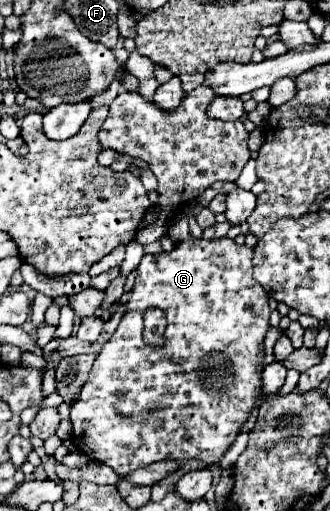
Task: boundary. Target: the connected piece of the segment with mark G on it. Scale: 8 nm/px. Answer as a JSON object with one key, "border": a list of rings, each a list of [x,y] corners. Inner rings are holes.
{"border":[[[187,237],[185,241],[177,243],[173,247],[173,251],[165,253],[155,253],[155,255],[145,255],[137,267],[137,277],[135,277],[135,285],[131,291],[131,297],[125,305],[125,313],[123,319],[117,327],[117,331],[111,335],[111,339],[105,343],[105,347],[101,349],[99,357],[93,363],[93,369],[89,373],[87,383],[83,385],[79,399],[71,405],[71,423],[73,423],[73,443],[77,445],[77,449],[81,453],[85,453],[87,457],[101,461],[105,465],[109,465],[111,469],[115,469],[115,473],[119,473],[121,477],[125,477],[127,473],[147,467],[155,461],[163,461],[163,459],[177,459],[181,465],[191,461],[191,459],[201,459],[207,463],[215,463],[229,447],[231,443],[237,439],[241,427],[245,425],[253,403],[257,399],[263,397],[261,391],[261,369],[263,369],[263,337],[269,329],[269,297],[265,293],[265,289],[253,279],[251,271],[251,261],[253,261],[253,249],[249,249],[247,245],[237,245],[233,239],[223,237],[223,239],[215,239],[215,241],[205,241],[205,239],[195,239],[195,237]],[[147,307],[159,307],[163,309],[165,317],[167,317],[167,329],[165,329],[165,347],[149,347],[143,341],[143,313]]]}

